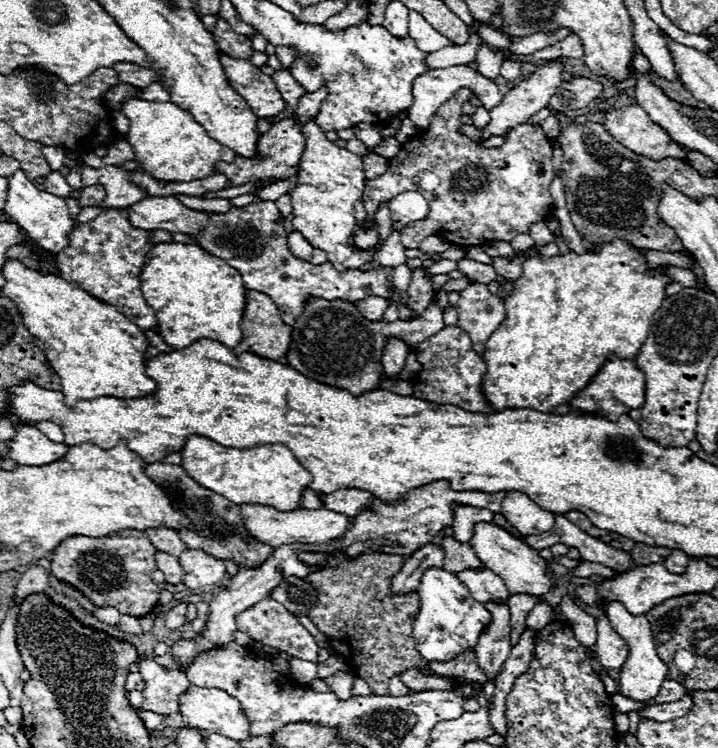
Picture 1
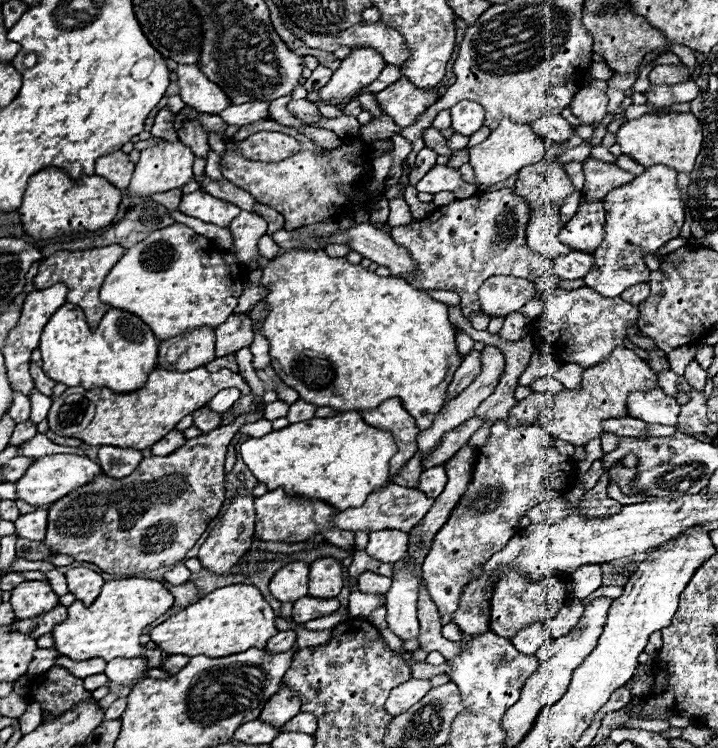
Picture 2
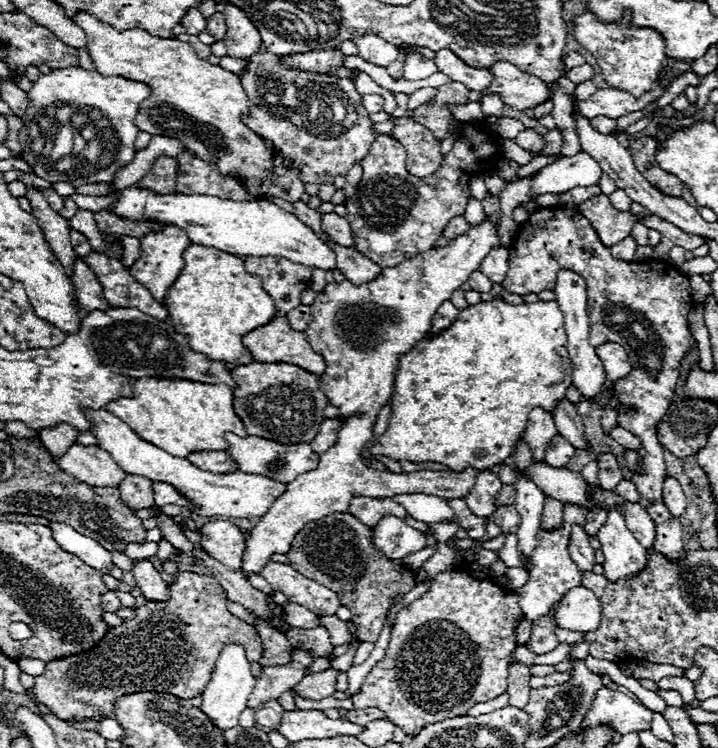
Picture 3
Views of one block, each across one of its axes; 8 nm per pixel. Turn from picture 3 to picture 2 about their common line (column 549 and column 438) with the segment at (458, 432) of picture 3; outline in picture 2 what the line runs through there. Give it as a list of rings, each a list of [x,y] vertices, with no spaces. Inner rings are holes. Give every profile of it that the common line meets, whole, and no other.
[[[288,250],[282,256],[276,256],[270,260],[270,264],[264,268],[264,276],[262,276],[262,284],[270,290],[270,294],[264,298],[264,302],[270,306],[270,314],[266,316],[266,320],[260,324],[262,326],[262,334],[268,338],[270,342],[270,356],[272,356],[272,366],[278,372],[278,376],[290,386],[294,388],[302,400],[308,400],[316,406],[330,406],[336,412],[344,412],[344,410],[374,410],[378,408],[384,400],[388,398],[400,398],[404,408],[410,412],[410,416],[416,420],[416,426],[420,430],[430,428],[436,412],[444,406],[444,398],[446,398],[446,390],[448,384],[452,382],[454,372],[460,368],[462,364],[462,356],[456,350],[456,340],[454,340],[454,328],[448,320],[448,306],[444,302],[432,300],[428,294],[424,294],[422,290],[412,288],[408,282],[404,282],[402,278],[382,278],[374,272],[368,272],[366,268],[362,268],[360,264],[350,264],[346,258],[330,258],[324,250]]]

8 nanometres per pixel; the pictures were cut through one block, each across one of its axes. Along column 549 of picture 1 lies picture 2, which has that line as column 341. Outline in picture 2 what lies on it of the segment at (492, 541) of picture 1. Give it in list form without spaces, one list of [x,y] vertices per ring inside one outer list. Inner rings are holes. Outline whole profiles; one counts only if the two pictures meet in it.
[[[318,558],[310,564],[310,594],[316,598],[336,598],[344,588],[342,566],[336,558]]]

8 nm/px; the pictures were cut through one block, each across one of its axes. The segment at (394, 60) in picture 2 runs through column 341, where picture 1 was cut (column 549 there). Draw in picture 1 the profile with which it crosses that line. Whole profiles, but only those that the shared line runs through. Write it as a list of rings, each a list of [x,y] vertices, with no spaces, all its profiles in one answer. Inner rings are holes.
[[[560,28],[558,32],[552,32],[552,34],[530,34],[526,38],[520,38],[520,40],[514,40],[510,44],[510,52],[512,54],[520,54],[520,56],[530,56],[542,48],[548,48],[556,42],[562,42],[566,36],[570,34],[568,28]]]

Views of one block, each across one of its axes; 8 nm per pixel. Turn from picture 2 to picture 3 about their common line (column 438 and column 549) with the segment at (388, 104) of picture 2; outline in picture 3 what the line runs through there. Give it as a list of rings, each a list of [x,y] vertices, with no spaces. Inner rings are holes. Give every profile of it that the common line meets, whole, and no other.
[[[498,62],[490,66],[488,72],[494,76],[494,80],[486,92],[480,92],[480,96],[498,94],[502,102],[514,110],[534,108],[550,98],[548,86],[542,80],[522,72],[510,62]]]

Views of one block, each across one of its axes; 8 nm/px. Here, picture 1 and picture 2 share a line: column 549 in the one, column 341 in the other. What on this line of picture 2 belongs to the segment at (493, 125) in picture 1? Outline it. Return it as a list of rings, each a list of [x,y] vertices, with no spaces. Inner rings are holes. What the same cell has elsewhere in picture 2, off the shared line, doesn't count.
[[[352,48],[352,54],[342,60],[338,70],[334,70],[330,82],[318,90],[318,100],[340,106],[342,100],[352,98],[356,92],[372,84],[384,66],[386,64],[376,50]]]

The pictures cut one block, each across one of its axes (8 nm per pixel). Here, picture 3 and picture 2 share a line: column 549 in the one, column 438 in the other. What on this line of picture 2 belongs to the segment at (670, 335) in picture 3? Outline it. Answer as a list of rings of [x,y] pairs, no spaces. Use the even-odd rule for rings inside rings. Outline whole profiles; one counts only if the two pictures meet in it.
[[[502,188],[476,194],[468,200],[454,200],[436,208],[420,222],[392,228],[394,242],[400,244],[416,264],[416,270],[406,276],[406,282],[418,290],[456,292],[466,318],[474,312],[482,312],[476,296],[482,280],[490,276],[514,276],[534,282],[548,268],[546,258],[526,244],[528,212],[528,202],[518,196],[514,188]]]

